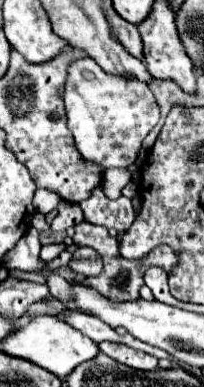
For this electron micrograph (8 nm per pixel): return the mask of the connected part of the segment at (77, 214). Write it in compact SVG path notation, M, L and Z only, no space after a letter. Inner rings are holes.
M63 200L57 210L59 210L59 214L51 222L51 230L53 232L63 232L63 230L83 222L83 212L81 212L79 204L71 204L71 202Z

